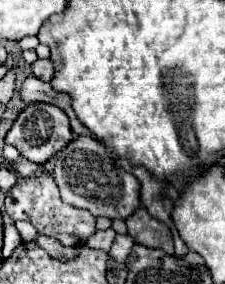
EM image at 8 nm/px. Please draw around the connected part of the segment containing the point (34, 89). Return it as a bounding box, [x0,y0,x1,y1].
[20,76,88,134]

